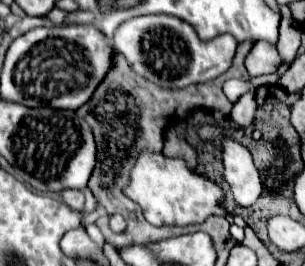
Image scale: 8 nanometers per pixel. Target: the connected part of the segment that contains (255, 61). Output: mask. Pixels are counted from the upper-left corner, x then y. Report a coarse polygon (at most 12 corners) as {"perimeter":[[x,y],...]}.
{"perimeter":[[256,42],[246,58],[250,76],[274,74],[282,64],[276,46]]}

